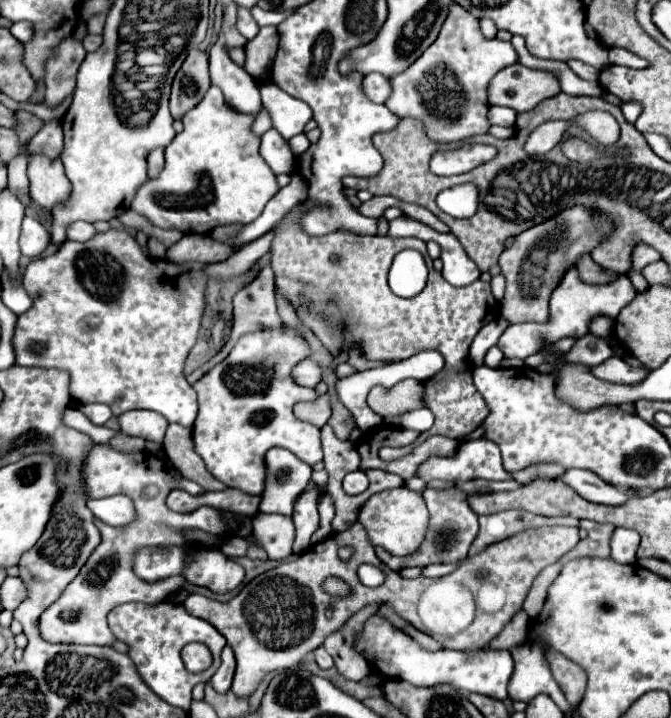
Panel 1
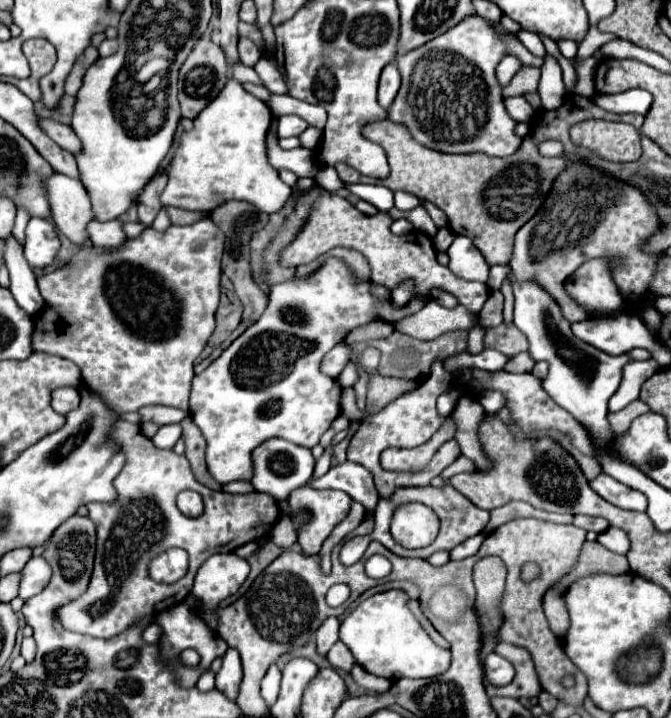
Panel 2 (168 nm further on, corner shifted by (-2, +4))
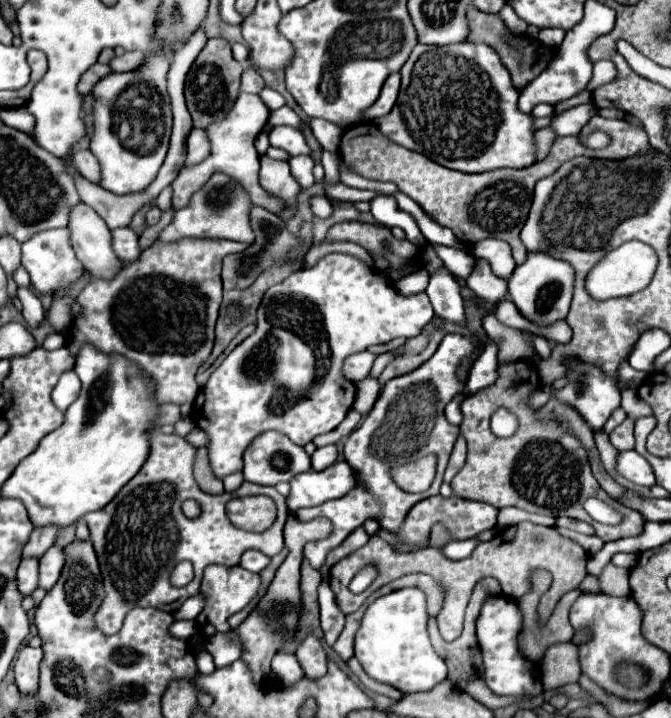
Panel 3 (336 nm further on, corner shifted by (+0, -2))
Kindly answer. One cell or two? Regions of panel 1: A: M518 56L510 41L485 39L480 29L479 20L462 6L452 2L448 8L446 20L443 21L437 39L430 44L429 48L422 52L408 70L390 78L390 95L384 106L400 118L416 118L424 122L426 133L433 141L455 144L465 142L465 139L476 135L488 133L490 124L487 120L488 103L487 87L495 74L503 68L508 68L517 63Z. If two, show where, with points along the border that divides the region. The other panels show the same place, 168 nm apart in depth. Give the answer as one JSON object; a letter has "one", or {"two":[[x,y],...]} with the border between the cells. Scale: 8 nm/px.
{"A":"one"}

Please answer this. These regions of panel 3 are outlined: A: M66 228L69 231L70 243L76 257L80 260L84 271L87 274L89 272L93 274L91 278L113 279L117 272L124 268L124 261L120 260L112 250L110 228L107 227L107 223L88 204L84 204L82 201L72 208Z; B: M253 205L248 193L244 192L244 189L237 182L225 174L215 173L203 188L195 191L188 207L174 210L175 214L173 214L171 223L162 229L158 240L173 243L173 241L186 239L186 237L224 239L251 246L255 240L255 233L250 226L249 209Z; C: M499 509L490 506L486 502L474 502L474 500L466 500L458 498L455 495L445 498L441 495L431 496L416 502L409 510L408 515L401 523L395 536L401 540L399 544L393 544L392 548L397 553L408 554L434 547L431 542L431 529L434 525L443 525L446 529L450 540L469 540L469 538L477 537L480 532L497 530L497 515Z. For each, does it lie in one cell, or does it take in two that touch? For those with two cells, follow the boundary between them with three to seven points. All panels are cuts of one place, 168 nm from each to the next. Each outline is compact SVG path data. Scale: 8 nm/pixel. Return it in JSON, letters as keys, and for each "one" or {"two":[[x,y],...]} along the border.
{"A":"one","B":"one","C":"one"}

